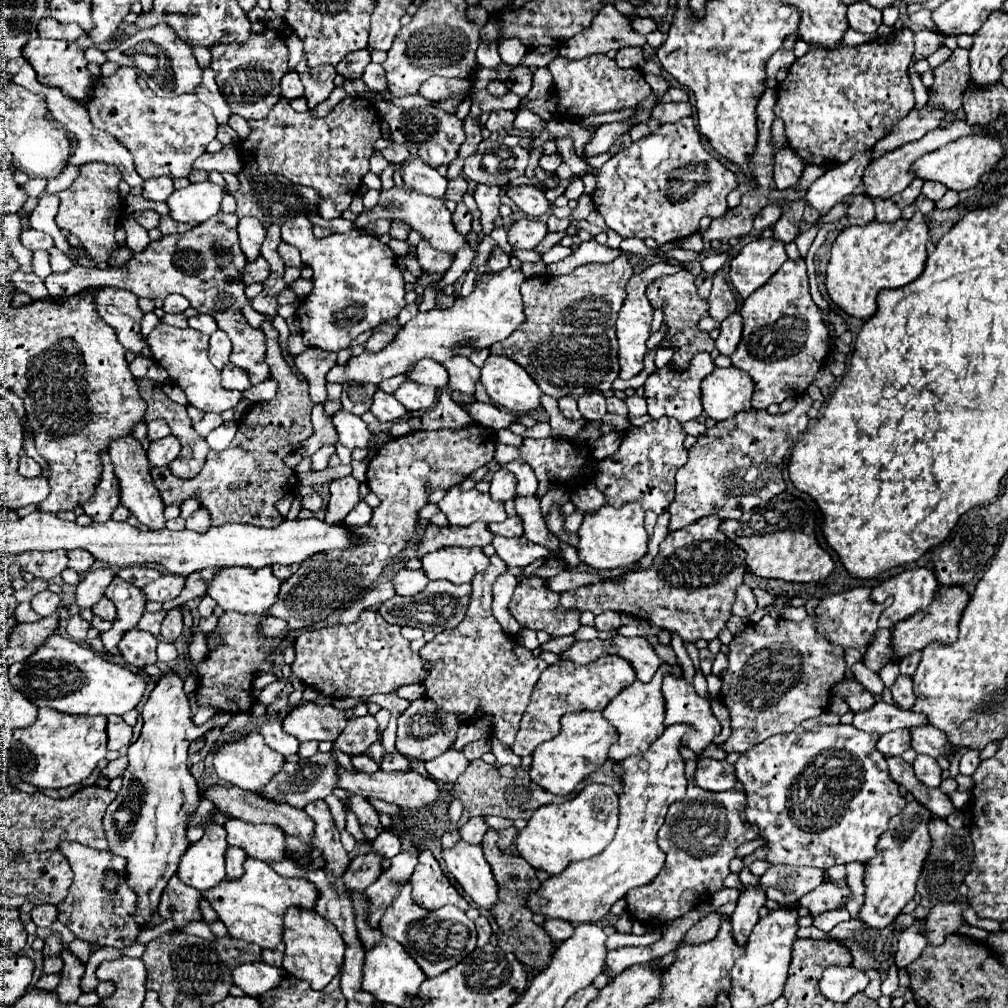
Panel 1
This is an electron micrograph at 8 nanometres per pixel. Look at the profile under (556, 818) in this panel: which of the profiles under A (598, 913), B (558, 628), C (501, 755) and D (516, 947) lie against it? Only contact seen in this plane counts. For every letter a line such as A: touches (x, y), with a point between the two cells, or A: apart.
A: touches (600, 851)
B: apart
C: apart
D: touches (525, 861)

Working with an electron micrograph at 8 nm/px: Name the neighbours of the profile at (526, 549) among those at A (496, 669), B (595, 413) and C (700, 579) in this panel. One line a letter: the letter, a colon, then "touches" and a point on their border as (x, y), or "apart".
A: touches (502, 559)
B: apart
C: apart

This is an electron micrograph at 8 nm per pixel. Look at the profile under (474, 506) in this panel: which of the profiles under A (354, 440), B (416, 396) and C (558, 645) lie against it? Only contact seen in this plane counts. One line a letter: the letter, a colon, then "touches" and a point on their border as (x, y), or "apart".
A: apart
B: apart
C: apart

